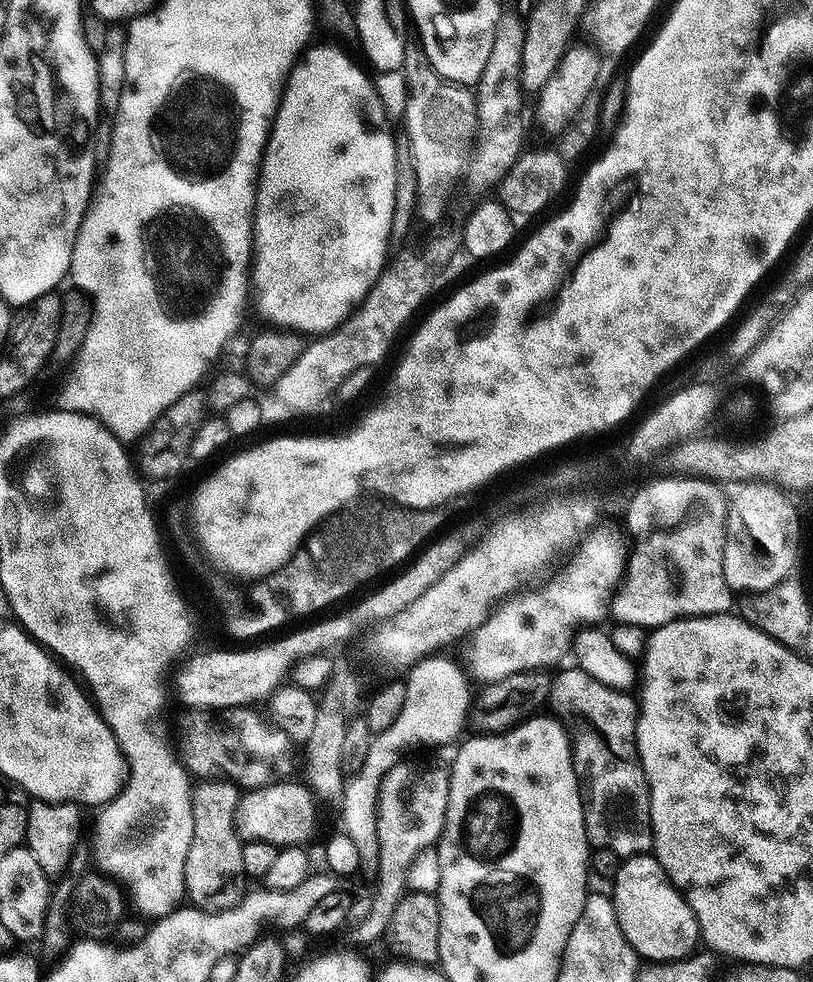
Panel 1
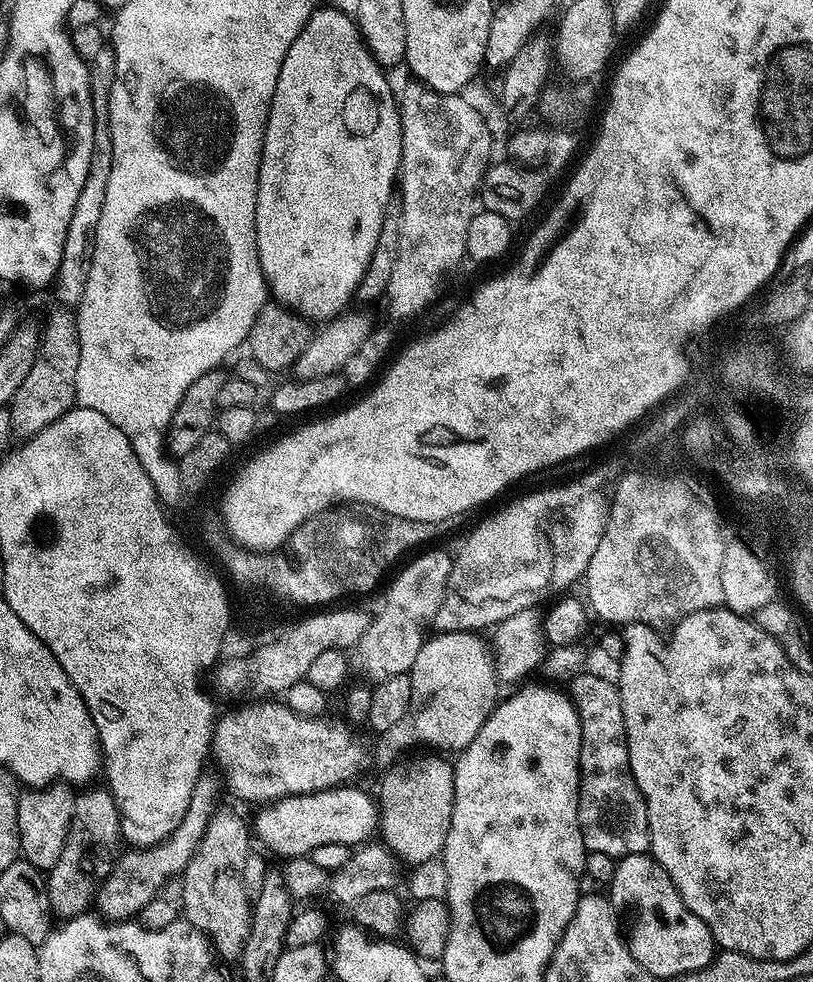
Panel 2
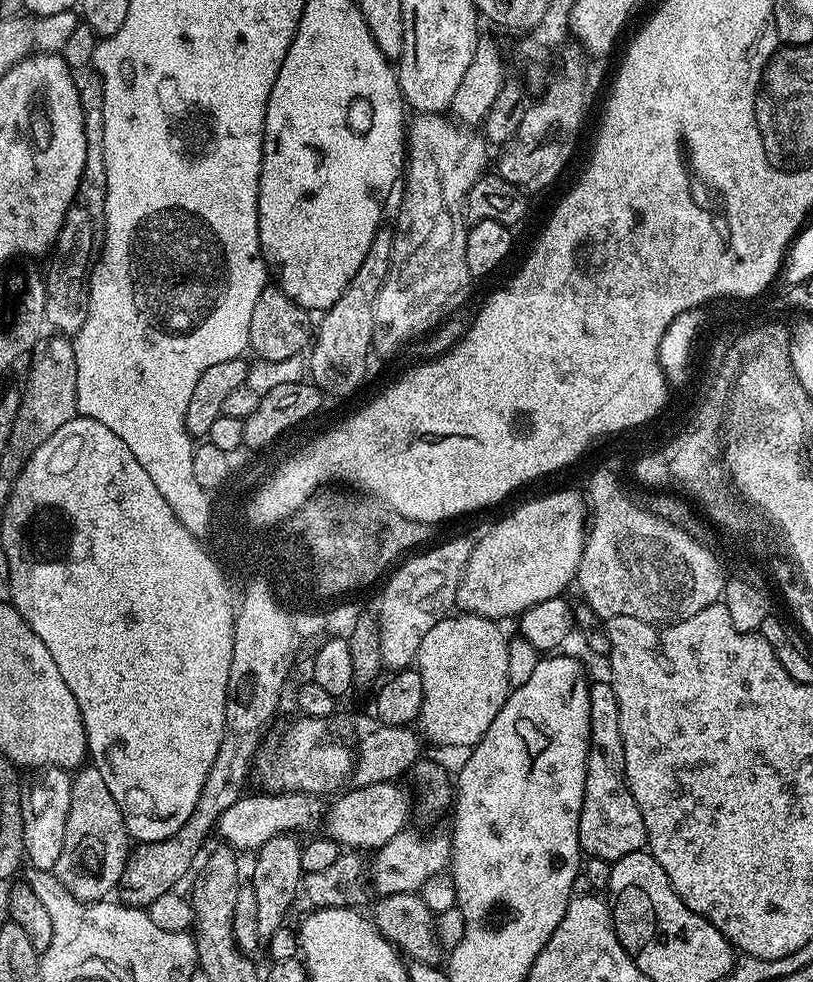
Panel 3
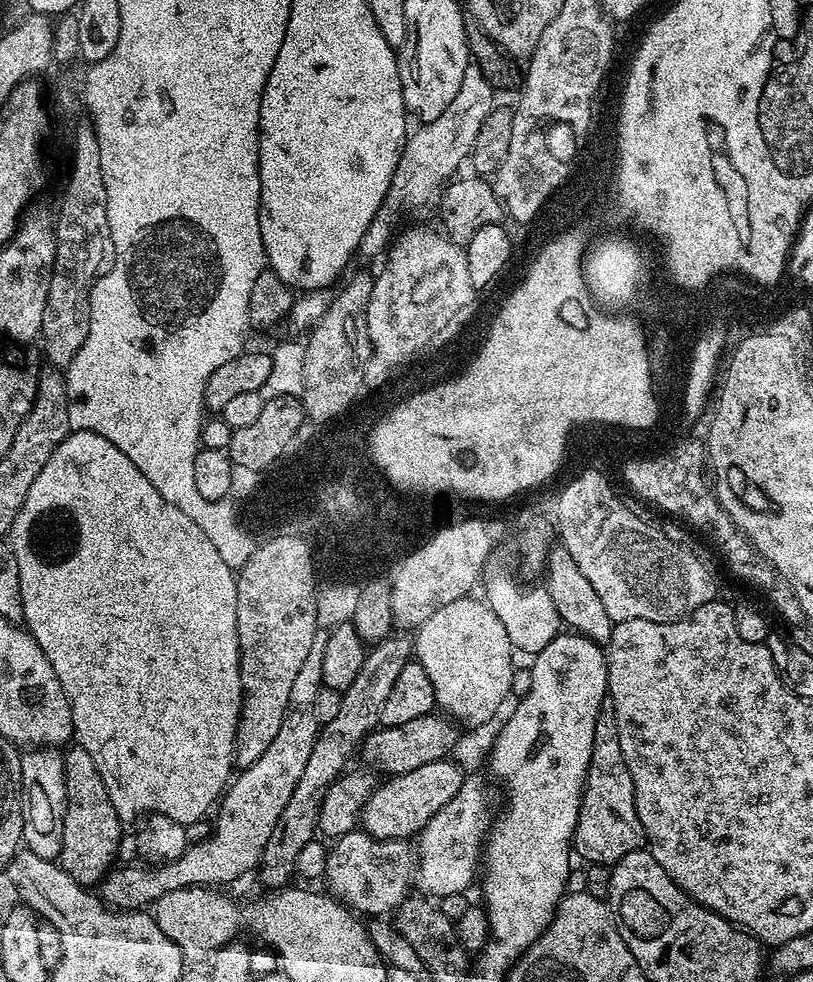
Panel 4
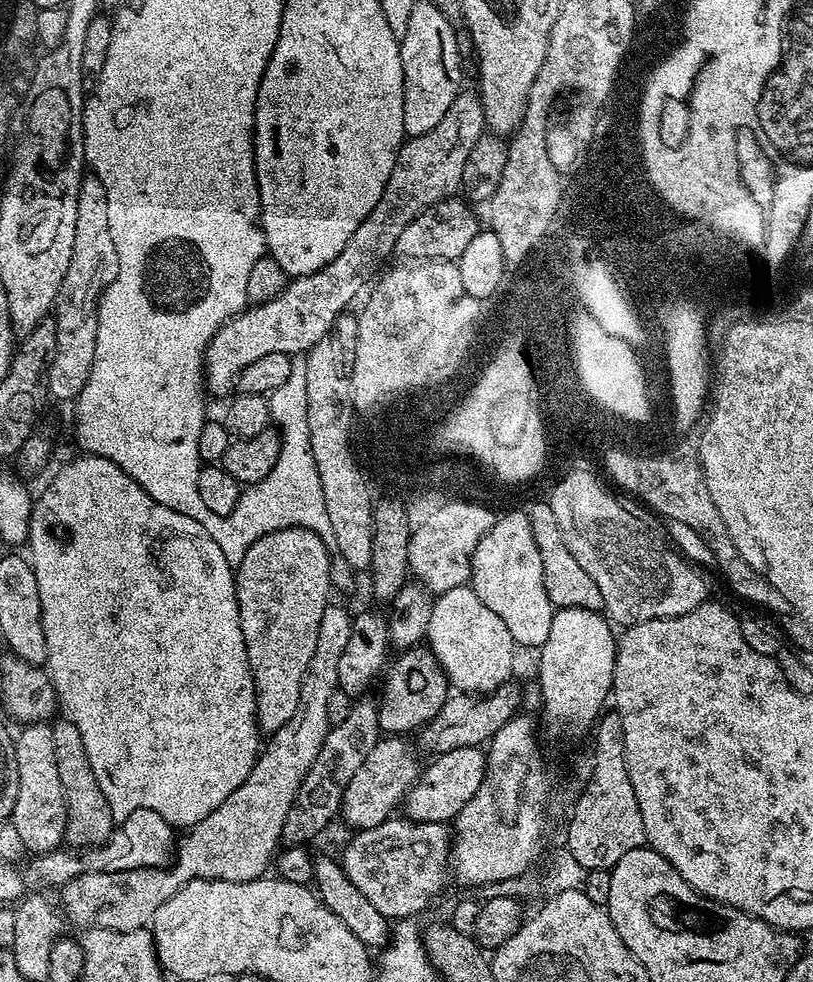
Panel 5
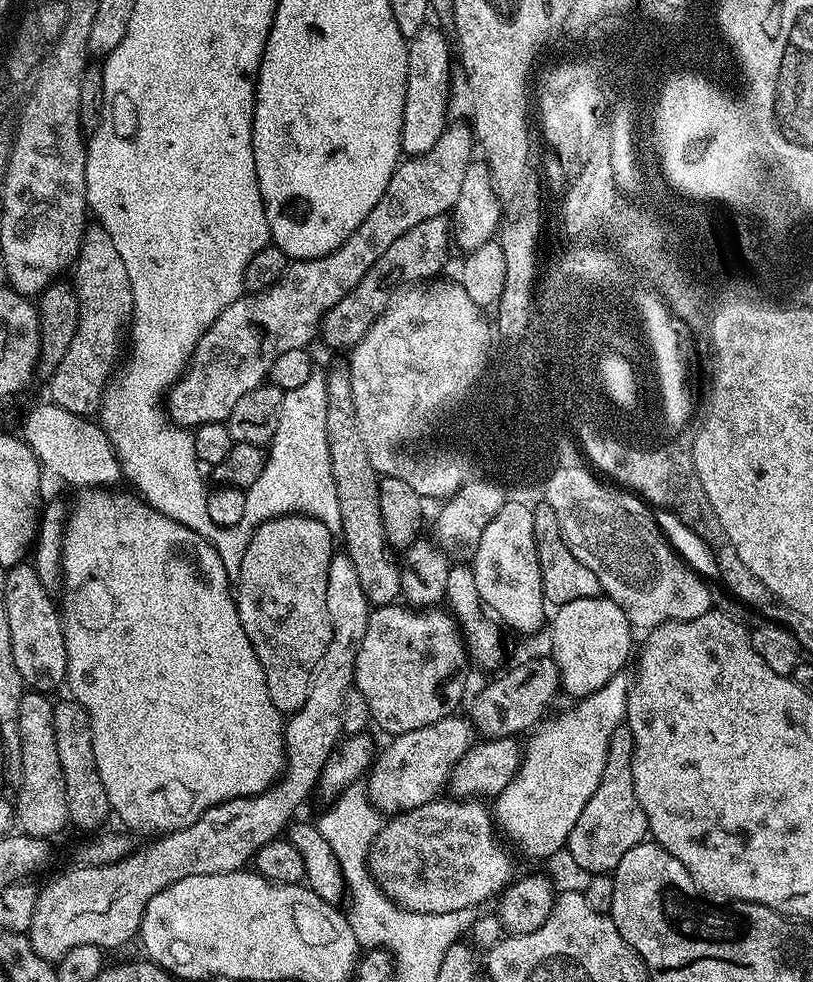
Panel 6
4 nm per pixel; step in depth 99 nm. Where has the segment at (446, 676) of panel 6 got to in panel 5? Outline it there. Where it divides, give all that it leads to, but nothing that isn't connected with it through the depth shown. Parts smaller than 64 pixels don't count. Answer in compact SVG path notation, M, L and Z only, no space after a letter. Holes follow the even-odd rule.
M427 647L406 648L396 661L389 663L384 680L384 693L378 696L380 710L380 731L384 734L415 733L448 701L450 685L445 672L440 668L434 653ZM392 664L392 665L391 665ZM388 672L388 677L387 676Z

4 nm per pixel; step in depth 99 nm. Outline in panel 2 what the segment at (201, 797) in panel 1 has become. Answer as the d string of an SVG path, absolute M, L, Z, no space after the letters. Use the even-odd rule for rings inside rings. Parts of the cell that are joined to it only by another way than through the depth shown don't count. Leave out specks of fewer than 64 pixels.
M223 806L212 813L202 840L184 867L183 919L209 936L217 953L232 962L239 961L248 928L252 924L250 892L244 889L244 867L248 864L248 828L236 812Z

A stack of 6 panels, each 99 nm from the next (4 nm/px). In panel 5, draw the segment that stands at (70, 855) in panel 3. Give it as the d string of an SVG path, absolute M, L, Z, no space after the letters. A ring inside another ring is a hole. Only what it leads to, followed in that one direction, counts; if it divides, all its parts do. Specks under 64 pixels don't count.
M66 716L55 719L52 724L54 734L55 757L58 763L58 776L62 781L63 796L66 798L67 824L65 841L69 847L75 849L86 849L99 846L113 835L112 830L116 828L116 821L110 804L98 783L98 778L91 769L90 760L86 755L86 746L82 741L82 734L74 725L72 720Z

